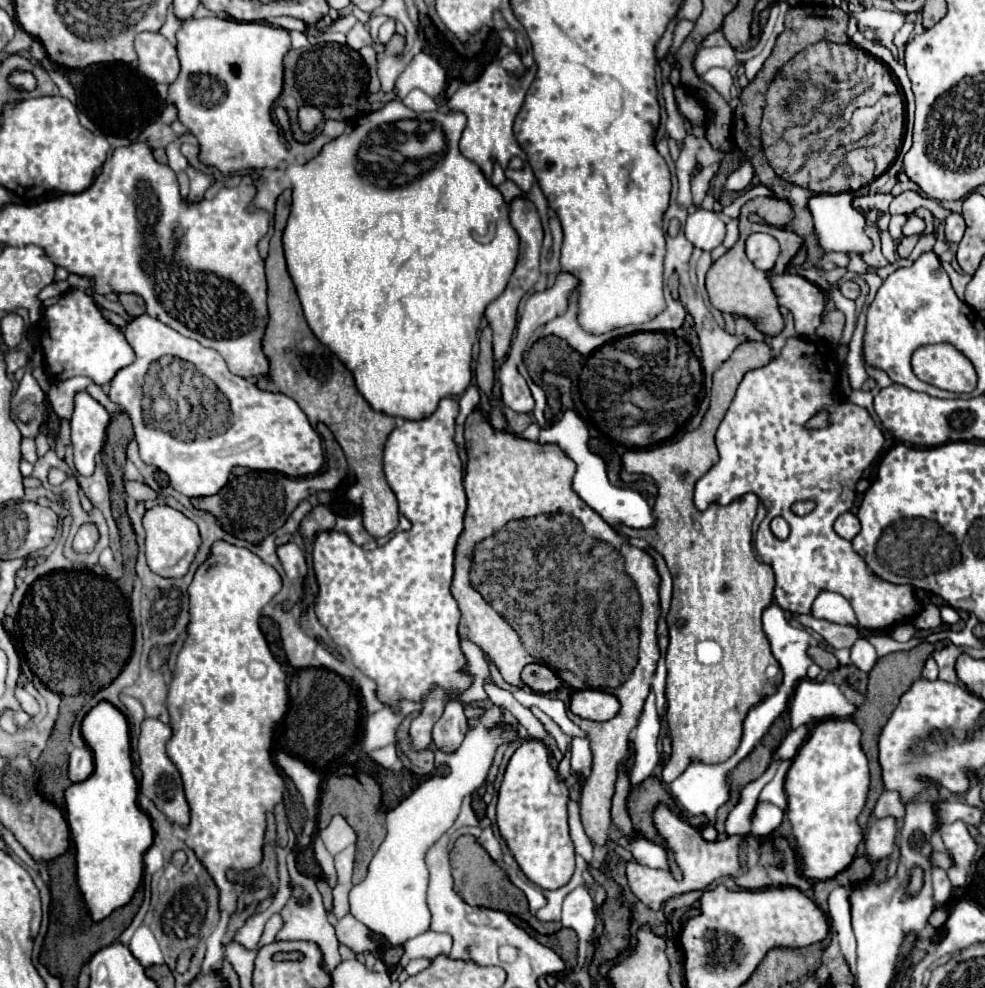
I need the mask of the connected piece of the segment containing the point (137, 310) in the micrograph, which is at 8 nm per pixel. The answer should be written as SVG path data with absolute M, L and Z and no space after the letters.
M120 294L118 298L130 316L142 316L144 314L144 300L138 294Z

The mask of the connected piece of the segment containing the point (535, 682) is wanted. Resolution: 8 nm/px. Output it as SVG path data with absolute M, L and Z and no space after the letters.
M528 664L522 672L522 682L534 692L552 692L562 686L560 678L544 664Z

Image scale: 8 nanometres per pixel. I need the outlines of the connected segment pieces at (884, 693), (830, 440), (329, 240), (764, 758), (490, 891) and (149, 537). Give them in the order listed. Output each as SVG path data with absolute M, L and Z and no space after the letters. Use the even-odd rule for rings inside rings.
M922 642L920 646L916 646L914 650L910 652L894 652L894 654L888 654L884 658L880 658L876 662L876 666L870 670L868 674L868 694L866 694L866 702L856 710L854 714L854 722L860 726L862 730L862 750L864 754L868 756L870 760L870 776L872 776L872 782L870 782L870 792L868 792L868 802L866 802L866 808L862 810L858 822L860 826L866 830L866 824L868 824L868 818L874 810L874 804L878 800L878 796L884 792L884 782L882 782L882 772L880 772L880 764L878 764L878 736L884 728L884 724L888 722L890 714L894 712L896 704L900 702L900 696L920 678L922 674L922 668L924 668L924 662L932 656L934 652L934 644L928 644L928 642Z
M796 336L796 338L790 338L790 340L786 342L786 346L782 348L782 352L778 354L778 358L774 358L774 360L772 360L770 364L766 364L764 368L746 372L742 384L738 386L736 398L732 400L732 404L730 404L730 408L728 408L728 412L726 412L726 416L724 416L724 420L722 420L722 424L718 426L718 432L716 432L716 446L718 446L718 452L720 452L720 462L718 462L716 466L712 466L712 470L708 470L706 476L702 476L702 478L698 480L698 484L696 484L696 494L694 494L694 504L696 504L698 510L706 510L712 502L728 504L728 502L732 502L732 500L736 500L736 498L740 498L740 496L744 496L744 494L748 494L748 492L754 492L754 494L766 504L766 508L768 508L766 522L768 522L770 518L774 518L774 516L784 516L784 520L790 524L790 536L788 536L788 540L778 540L778 538L770 532L770 526L766 526L766 522L762 520L762 522L760 522L760 526L764 524L764 526L762 526L762 532L758 532L758 538L756 538L756 542L754 542L756 552L758 552L758 556L762 558L762 562L766 562L766 564L770 564L770 566L774 568L774 574L776 574L774 600L776 600L776 604L778 604L780 608L792 612L792 614L796 614L796 612L810 614L810 608L812 608L814 598L816 598L820 592L830 590L830 592L842 594L842 596L852 604L852 608L854 608L854 612L856 612L856 616L858 616L858 622L860 622L860 626L862 626L864 630L886 630L888 626L894 626L894 624L900 624L900 622L910 622L910 620L912 620L918 612L922 612L922 610L918 610L918 608L920 608L920 606L918 606L920 602L918 602L916 592L914 592L912 586L896 586L896 584L890 584L890 582L878 578L878 576L866 566L866 562L854 552L852 544L850 544L848 540L840 538L840 536L834 532L834 528L832 528L832 526L834 526L834 520L836 520L840 514L844 514L844 512L848 512L848 510L852 508L852 504L854 504L854 494L856 494L856 482L860 480L862 472L872 464L872 460L880 454L880 450L882 450L882 446L884 446L884 436L882 436L880 428L874 424L874 420L870 418L870 414L868 414L864 408L860 408L860 406L854 406L854 404L848 404L848 402L840 402L838 396L834 394L834 390L838 390L838 370L836 370L836 364L834 364L832 356L830 356L830 348L828 348L824 342L820 342L820 340L818 340L818 342L812 342L812 340L804 340L804 338L798 338L798 336ZM822 408L824 408L824 410L830 410L830 426L828 426L826 430L806 430L806 428L804 428L804 422L806 422L812 414L816 414L818 410L822 410ZM798 500L812 500L812 502L816 502L816 508L814 508L808 516L796 516L796 514L790 512L788 508L790 508L794 502L798 502Z
M392 100L384 108L380 108L378 112L360 116L354 122L350 122L348 130L352 130L352 132L342 134L336 140L332 140L330 144L326 144L324 150L316 158L312 158L308 164L290 164L286 170L286 176L292 182L292 210L290 210L290 218L288 218L286 230L284 230L284 252L286 252L288 272L294 280L296 290L298 290L308 326L312 328L314 336L324 346L328 346L344 362L344 366L354 374L356 386L358 386L360 394L368 400L368 404L374 410L384 412L388 416L398 416L398 418L406 418L406 420L422 420L424 416L430 416L438 408L438 402L442 398L462 396L462 392L468 388L468 384L472 380L472 370L470 370L472 344L478 338L482 314L484 314L486 306L496 296L500 296L500 292L504 292L508 278L516 266L520 240L518 240L518 234L514 232L514 228L508 220L508 204L504 202L498 188L494 188L484 178L482 170L474 162L470 162L468 158L464 158L460 154L458 142L460 142L460 132L464 130L464 126L466 126L466 116L462 112L448 112L448 114L444 114L444 112L422 112L422 114L416 114L410 108L406 108L400 100ZM404 118L438 122L444 130L444 136L446 136L446 148L440 156L440 162L432 170L428 170L426 174L416 178L412 184L404 184L404 186L396 186L396 188L380 188L380 186L368 182L366 178L362 178L358 174L358 170L356 170L358 148L366 140L366 136L370 134L372 128L380 128L382 124L394 124L394 122L404 120Z
M780 716L774 722L774 726L770 728L770 732L762 738L762 742L734 768L734 772L728 778L730 802L726 804L726 810L732 810L738 804L740 792L748 782L754 782L756 778L760 778L766 772L766 768L772 762L772 756L774 756L776 748L788 736L788 732L790 732L790 724L788 724L788 720L784 722L784 718Z
M460 836L454 842L454 848L450 852L450 866L452 866L452 876L454 876L454 888L462 896L464 902L470 906L480 906L480 908L492 908L492 910L502 910L508 914L518 916L526 924L530 924L538 934L554 934L562 928L560 922L542 922L536 920L536 916L530 914L528 910L528 900L524 892L520 892L506 876L506 872L496 866L496 862L488 856L488 852L476 842L474 836Z
M154 506L144 516L144 528L146 528L146 560L148 568L164 578L180 578L188 572L190 564L194 562L198 550L200 550L200 534L198 526L186 518L182 512L170 508L170 506Z

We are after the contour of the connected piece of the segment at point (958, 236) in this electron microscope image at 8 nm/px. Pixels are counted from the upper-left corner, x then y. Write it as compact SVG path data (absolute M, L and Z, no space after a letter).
M956 212L950 214L946 218L946 222L944 222L944 236L946 236L946 240L958 244L962 240L962 236L964 236L964 228L966 228L964 218L960 214L956 214Z

